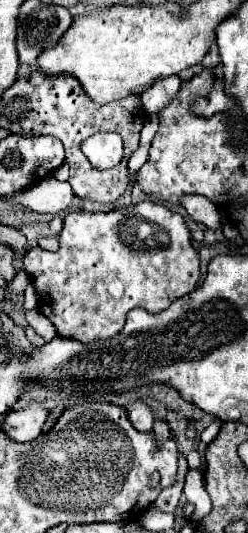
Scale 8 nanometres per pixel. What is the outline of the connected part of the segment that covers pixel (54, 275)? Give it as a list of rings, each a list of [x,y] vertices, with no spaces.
[[[143,200],[143,202],[137,202],[137,204],[131,204],[131,206],[119,206],[117,210],[111,210],[111,212],[85,212],[85,210],[79,210],[79,212],[69,212],[65,218],[63,218],[63,230],[59,232],[59,250],[57,252],[47,252],[43,248],[29,248],[23,256],[23,270],[29,274],[29,278],[33,280],[33,286],[37,290],[37,296],[39,296],[39,310],[55,324],[57,328],[57,334],[63,336],[63,338],[75,338],[79,342],[95,342],[95,340],[103,340],[103,338],[111,338],[115,334],[121,332],[123,324],[125,324],[125,318],[127,318],[127,312],[133,310],[133,308],[145,308],[147,312],[161,312],[165,310],[173,300],[193,292],[197,288],[197,282],[199,282],[199,254],[197,250],[191,246],[191,232],[185,224],[185,220],[167,210],[167,208],[161,208],[161,206],[153,206],[151,200]]]

